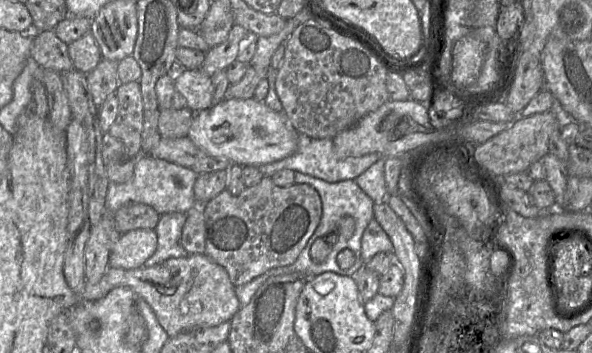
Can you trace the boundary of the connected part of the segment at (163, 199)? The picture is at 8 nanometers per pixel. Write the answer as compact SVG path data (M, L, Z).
M141 154L134 166L133 177L125 183L108 183L105 197L105 209L115 213L128 203L143 203L154 208L160 215L172 212L188 213L197 203L194 198L194 183L198 174L189 168Z

